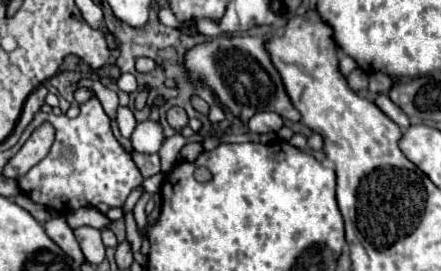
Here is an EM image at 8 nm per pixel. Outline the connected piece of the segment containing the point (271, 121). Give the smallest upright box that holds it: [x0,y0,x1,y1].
[249,113,283,133]

